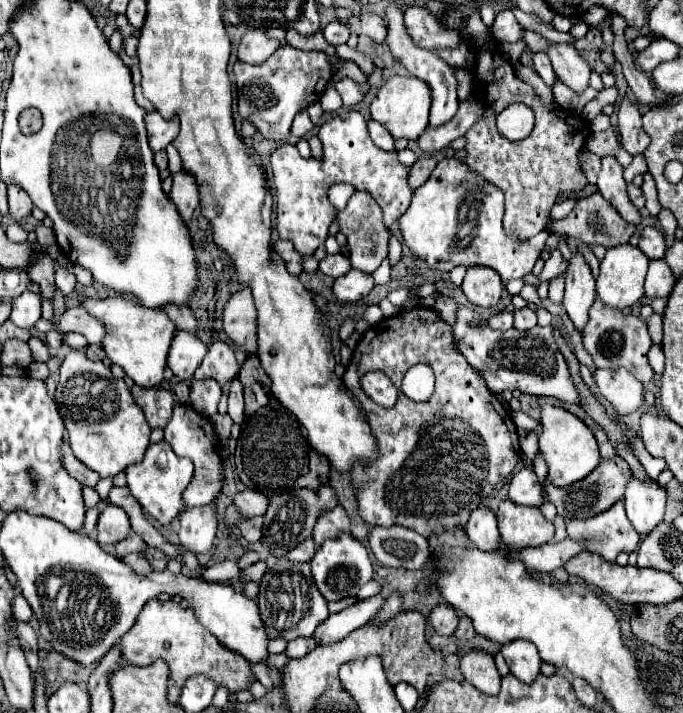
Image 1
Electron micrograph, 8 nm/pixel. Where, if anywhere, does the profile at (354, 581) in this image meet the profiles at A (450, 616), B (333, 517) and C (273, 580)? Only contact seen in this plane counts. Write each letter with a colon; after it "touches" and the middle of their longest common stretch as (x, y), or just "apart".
A: apart
B: touches (335, 537)
C: touches (316, 584)

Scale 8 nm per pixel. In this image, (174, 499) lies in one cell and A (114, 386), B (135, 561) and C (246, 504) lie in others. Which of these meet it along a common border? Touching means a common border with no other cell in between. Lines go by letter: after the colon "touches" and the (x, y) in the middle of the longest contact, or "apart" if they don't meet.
A: touches (138, 462)
B: apart
C: apart

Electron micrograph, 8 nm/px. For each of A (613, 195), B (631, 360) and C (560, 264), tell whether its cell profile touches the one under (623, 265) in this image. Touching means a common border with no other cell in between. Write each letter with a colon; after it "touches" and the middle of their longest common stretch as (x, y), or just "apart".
A: apart
B: touches (607, 306)
C: apart

